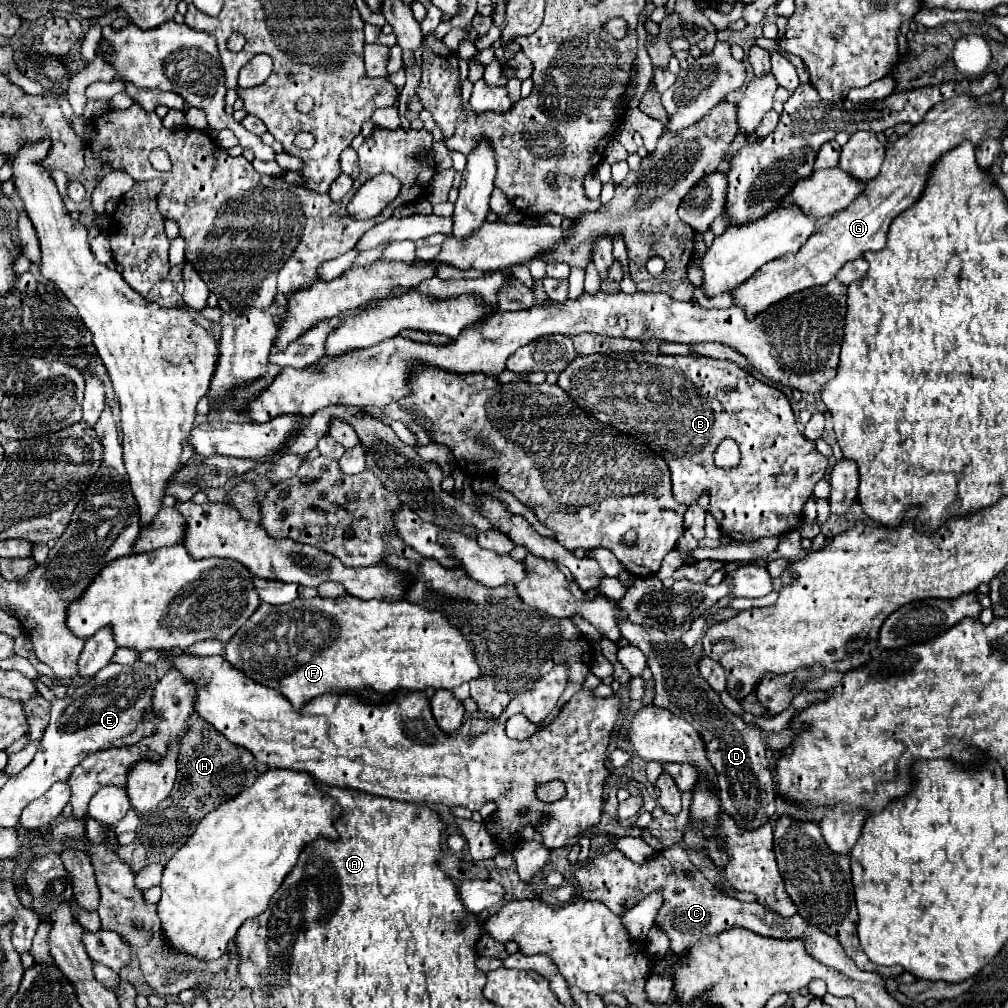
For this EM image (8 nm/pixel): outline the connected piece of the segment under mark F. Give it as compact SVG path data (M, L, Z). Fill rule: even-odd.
M349 595L339 599L295 599L287 605L261 603L225 645L225 659L253 681L279 689L295 709L325 693L373 689L375 693L387 695L397 689L453 689L479 677L481 671L473 655L473 645L439 611L427 611L419 605L409 605L409 601L361 601Z

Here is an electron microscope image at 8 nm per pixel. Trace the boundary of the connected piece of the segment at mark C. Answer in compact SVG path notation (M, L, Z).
M677 843L661 849L657 857L651 857L651 861L647 861L643 865L629 861L621 851L609 851L609 853L597 855L593 861L585 863L583 867L579 867L575 871L575 879L577 879L581 899L601 901L619 917L627 909L637 905L649 893L661 893L663 905L657 913L655 925L659 925L661 931L667 933L673 953L683 953L687 947L691 947L705 935L717 935L731 927L743 927L743 929L749 929L763 937L803 939L805 951L809 951L809 955L815 957L819 963L823 963L831 969L837 969L855 981L883 985L883 977L879 973L859 971L857 965L853 963L853 959L849 959L843 953L843 949L835 937L829 937L821 929L809 925L801 915L781 917L779 913L773 913L759 903L743 903L739 899L717 893L713 883L709 883L703 877L703 873L691 863L687 851Z

